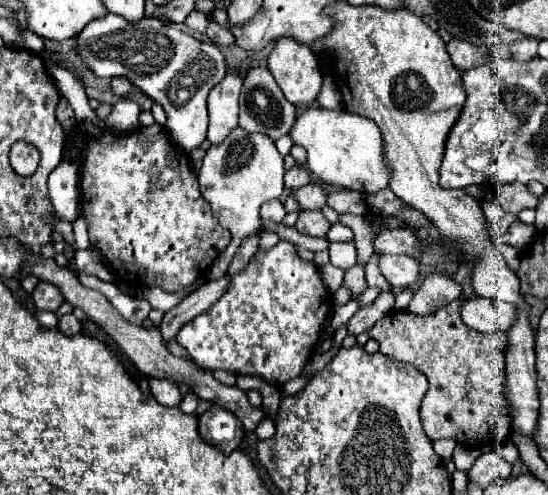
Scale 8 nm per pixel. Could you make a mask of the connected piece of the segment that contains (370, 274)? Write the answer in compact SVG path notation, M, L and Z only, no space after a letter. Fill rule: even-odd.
M373 253L369 263L365 265L365 279L369 283L369 287L381 287L381 291L391 291L391 285L387 285L385 277L381 275L381 269L379 269L379 257L381 253Z

